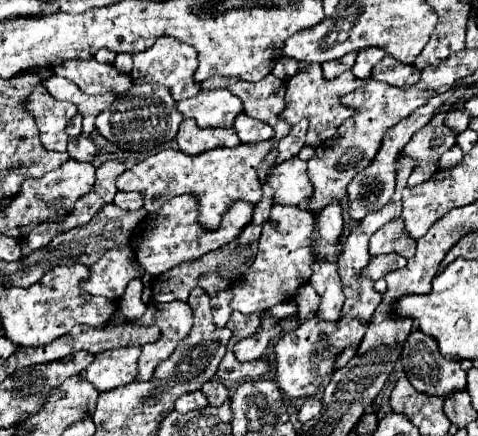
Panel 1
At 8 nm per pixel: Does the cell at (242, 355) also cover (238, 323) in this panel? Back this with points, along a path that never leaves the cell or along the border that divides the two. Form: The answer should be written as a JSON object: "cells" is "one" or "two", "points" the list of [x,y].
{"cells":"two","points":[[233,349],[233,346],[238,341],[253,336],[260,326]]}

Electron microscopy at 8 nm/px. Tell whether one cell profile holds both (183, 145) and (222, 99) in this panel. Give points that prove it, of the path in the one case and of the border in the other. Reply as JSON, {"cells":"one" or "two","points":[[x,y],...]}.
{"cells":"two","points":[[185,118],[194,118],[196,120],[196,123],[203,128],[233,127]]}

